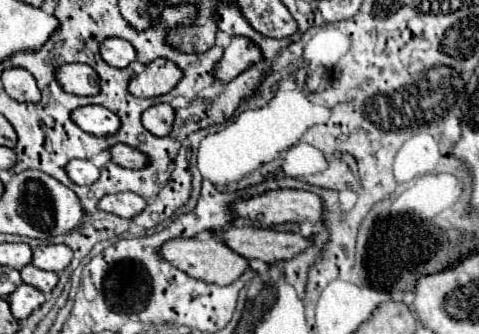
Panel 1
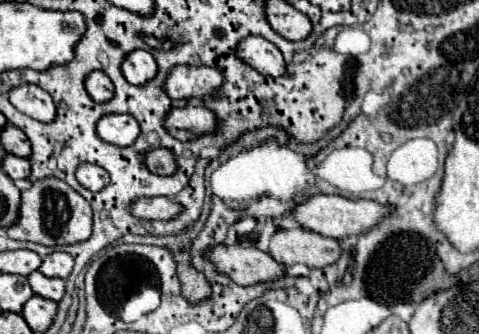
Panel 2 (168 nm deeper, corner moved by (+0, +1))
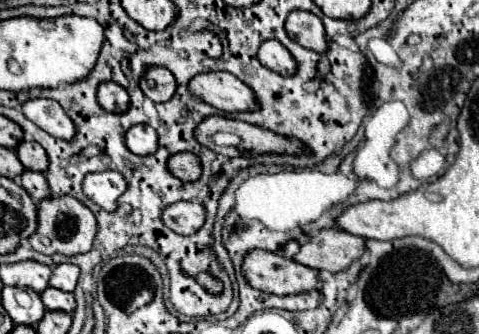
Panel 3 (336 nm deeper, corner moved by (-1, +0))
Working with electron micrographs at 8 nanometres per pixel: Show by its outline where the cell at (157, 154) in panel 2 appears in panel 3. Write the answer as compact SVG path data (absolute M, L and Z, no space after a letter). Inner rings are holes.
M177 153L167 165L181 181L197 181L201 177L201 161L193 153Z

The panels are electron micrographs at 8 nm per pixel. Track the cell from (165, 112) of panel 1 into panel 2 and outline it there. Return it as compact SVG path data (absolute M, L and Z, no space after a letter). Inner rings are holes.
M186 104L184 108L172 108L164 118L164 130L178 140L192 140L194 136L212 132L214 124L216 116L208 108L194 108L192 104Z

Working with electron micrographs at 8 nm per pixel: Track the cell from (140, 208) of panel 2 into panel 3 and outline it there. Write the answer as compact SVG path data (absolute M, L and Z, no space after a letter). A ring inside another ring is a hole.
M179 201L163 209L163 223L175 233L193 235L205 223L205 207L197 201Z

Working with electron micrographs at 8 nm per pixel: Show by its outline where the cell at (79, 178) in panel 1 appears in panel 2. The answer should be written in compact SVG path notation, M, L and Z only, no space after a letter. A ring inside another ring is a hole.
M84 162L84 164L80 164L80 166L76 168L76 180L78 180L84 188L88 188L88 190L92 190L92 192L98 192L98 190L102 190L102 188L110 182L110 176L108 176L108 172L106 172L102 166Z

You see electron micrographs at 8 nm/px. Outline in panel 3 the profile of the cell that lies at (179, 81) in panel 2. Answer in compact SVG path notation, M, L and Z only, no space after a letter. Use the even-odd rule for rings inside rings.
M225 71L201 73L199 77L195 77L195 81L191 81L191 93L195 93L195 97L207 101L215 109L227 113L259 109L259 101L253 89Z

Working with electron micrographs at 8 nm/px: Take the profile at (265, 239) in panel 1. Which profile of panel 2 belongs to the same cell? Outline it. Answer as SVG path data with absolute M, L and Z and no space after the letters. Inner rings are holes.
M304 228L274 232L268 248L268 254L278 264L306 264L310 268L324 268L336 262L340 252L336 238L326 238Z

